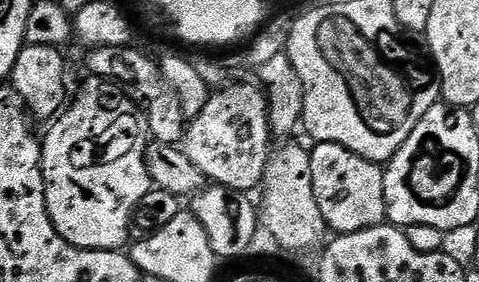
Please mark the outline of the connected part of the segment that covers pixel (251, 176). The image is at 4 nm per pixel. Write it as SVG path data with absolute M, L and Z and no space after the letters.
M236 81L224 90L214 91L212 98L200 108L199 115L192 122L190 119L186 127L187 155L201 168L208 183L251 192L263 181L267 160L273 153L273 135L267 116L268 99L264 91L255 86Z

